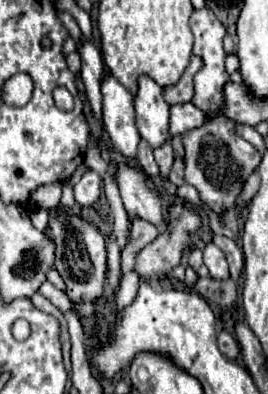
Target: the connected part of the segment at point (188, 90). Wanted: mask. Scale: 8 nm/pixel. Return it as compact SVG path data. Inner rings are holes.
M191 56L191 64L189 64L187 70L183 72L179 84L163 90L163 96L165 96L165 102L167 102L167 104L173 106L173 104L191 102L191 98L193 98L193 76L199 72L201 66L203 66L203 62L201 62L197 56Z

